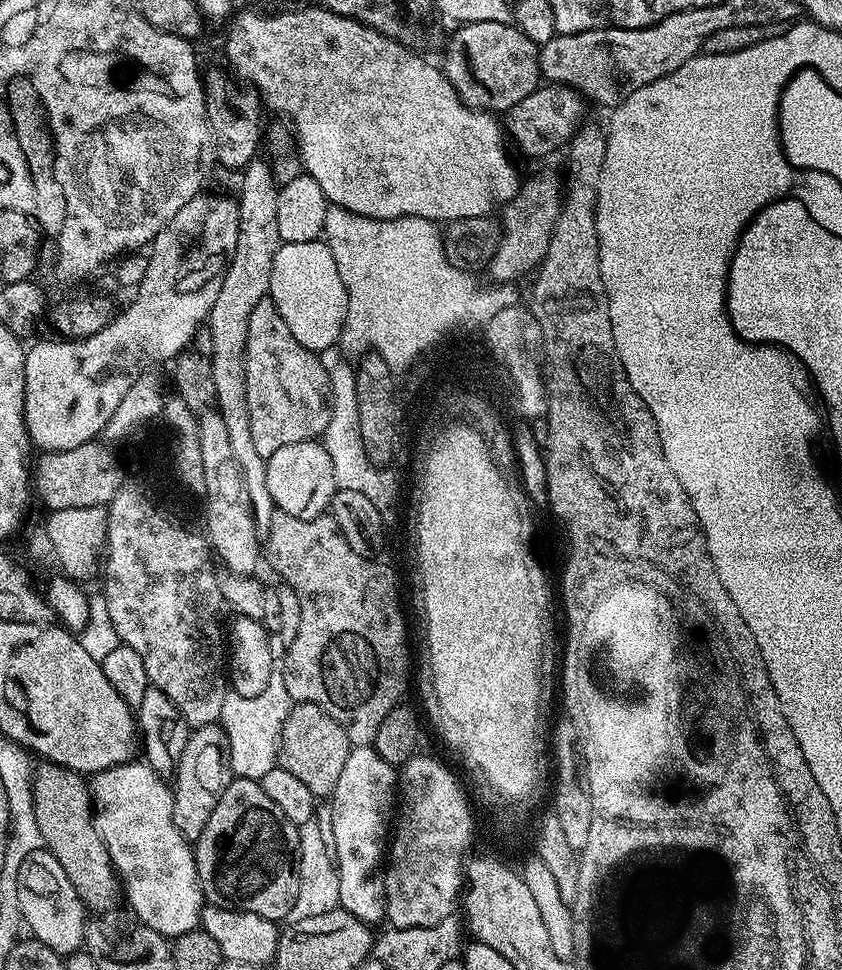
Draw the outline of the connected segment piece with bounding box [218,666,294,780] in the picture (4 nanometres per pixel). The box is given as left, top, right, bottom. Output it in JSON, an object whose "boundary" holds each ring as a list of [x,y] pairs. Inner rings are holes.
{"boundary":[[[273,667],[270,682],[266,682],[262,694],[243,696],[229,691],[222,702],[222,714],[218,721],[228,739],[228,761],[233,777],[242,780],[259,780],[266,770],[277,767],[282,726],[294,701],[286,694],[283,667]]]}

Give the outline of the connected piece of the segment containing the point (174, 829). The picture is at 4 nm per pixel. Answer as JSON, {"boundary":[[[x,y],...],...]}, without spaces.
{"boundary":[[[143,762],[116,764],[91,777],[90,799],[94,805],[96,830],[104,839],[112,867],[120,878],[123,899],[128,899],[133,914],[137,916],[135,919],[166,938],[197,931],[201,927],[201,912],[206,901],[204,891],[200,889],[200,880],[196,876],[196,853],[193,845],[172,821],[174,798],[169,781]]]}

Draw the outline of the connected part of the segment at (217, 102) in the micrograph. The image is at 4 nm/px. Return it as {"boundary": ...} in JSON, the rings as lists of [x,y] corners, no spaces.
{"boundary":[[[223,67],[221,68],[212,68],[202,76],[204,105],[216,151],[215,163],[219,167],[221,164],[224,168],[242,170],[252,160],[257,159],[258,153],[261,151],[266,120],[260,117],[262,101],[255,91],[241,86]]]}

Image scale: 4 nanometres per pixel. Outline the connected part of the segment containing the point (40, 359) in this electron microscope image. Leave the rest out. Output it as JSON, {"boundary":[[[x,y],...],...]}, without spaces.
{"boundary":[[[201,194],[193,198],[190,202],[186,202],[186,206],[182,206],[182,210],[178,210],[178,214],[174,214],[174,218],[170,218],[170,222],[156,235],[156,239],[151,241],[150,249],[147,253],[148,265],[146,266],[146,274],[142,278],[142,282],[136,285],[132,301],[125,306],[121,312],[117,311],[113,315],[112,321],[102,330],[98,330],[98,334],[87,336],[84,340],[66,340],[63,338],[51,338],[52,340],[44,340],[41,344],[36,344],[33,348],[29,347],[24,354],[24,421],[26,422],[26,430],[28,438],[40,452],[57,452],[58,450],[74,450],[74,446],[82,446],[83,444],[93,443],[103,433],[106,422],[110,422],[110,414],[114,414],[114,410],[118,407],[118,402],[122,402],[122,397],[126,395],[126,390],[130,390],[130,386],[134,386],[134,382],[143,372],[149,371],[153,366],[160,366],[163,360],[167,362],[175,361],[181,352],[189,347],[188,344],[196,336],[196,331],[201,331],[202,325],[207,321],[210,310],[214,306],[214,298],[218,298],[218,290],[222,286],[222,278],[224,271],[228,269],[230,258],[234,254],[234,246],[238,242],[238,206],[233,197],[228,196],[207,196]]]}

